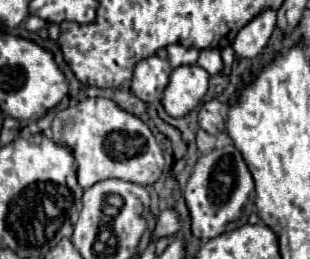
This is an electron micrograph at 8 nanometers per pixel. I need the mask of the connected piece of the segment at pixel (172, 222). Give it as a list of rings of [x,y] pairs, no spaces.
[[[164,209],[156,221],[156,231],[154,231],[154,237],[160,239],[164,235],[172,237],[176,235],[180,229],[180,215],[176,209]]]

